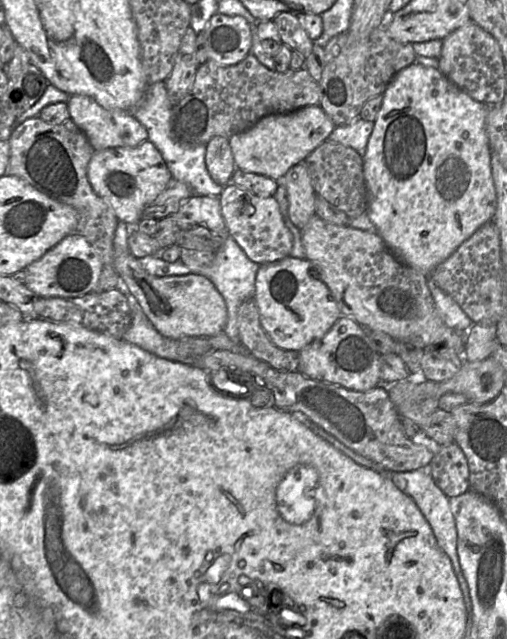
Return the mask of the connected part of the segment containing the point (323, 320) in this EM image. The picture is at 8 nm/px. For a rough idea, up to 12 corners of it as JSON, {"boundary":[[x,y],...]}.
{"boundary":[[311,262],[261,265],[255,301],[275,346],[299,352],[342,316]]}

